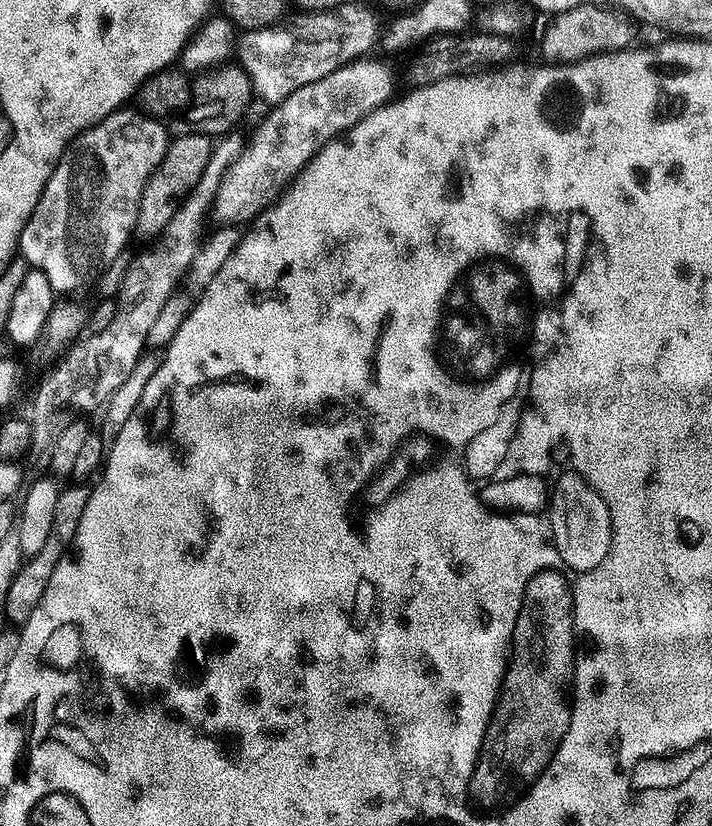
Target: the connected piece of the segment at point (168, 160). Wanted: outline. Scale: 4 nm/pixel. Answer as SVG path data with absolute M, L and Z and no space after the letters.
M191 130L185 133L185 136L180 136L177 140L175 137L169 143L168 149L164 151L162 162L144 184L134 233L137 241L140 239L144 240L143 242L151 242L159 236L166 222L174 218L180 201L190 194L190 190L194 190L198 178L202 178L202 170L206 170L206 162L210 162L210 154L214 147L213 137Z

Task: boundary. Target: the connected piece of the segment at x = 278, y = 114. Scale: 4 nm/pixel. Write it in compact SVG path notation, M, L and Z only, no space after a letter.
M372 59L351 60L326 74L326 78L294 90L294 94L269 111L272 113L253 130L252 137L247 137L243 150L222 178L210 213L217 225L244 226L255 220L276 202L277 196L311 162L319 148L343 136L366 114L393 99L391 70L382 61Z

